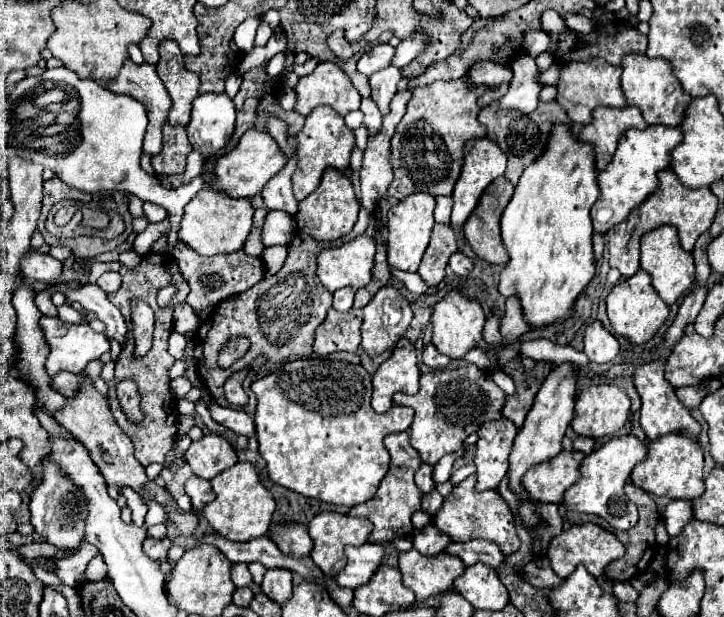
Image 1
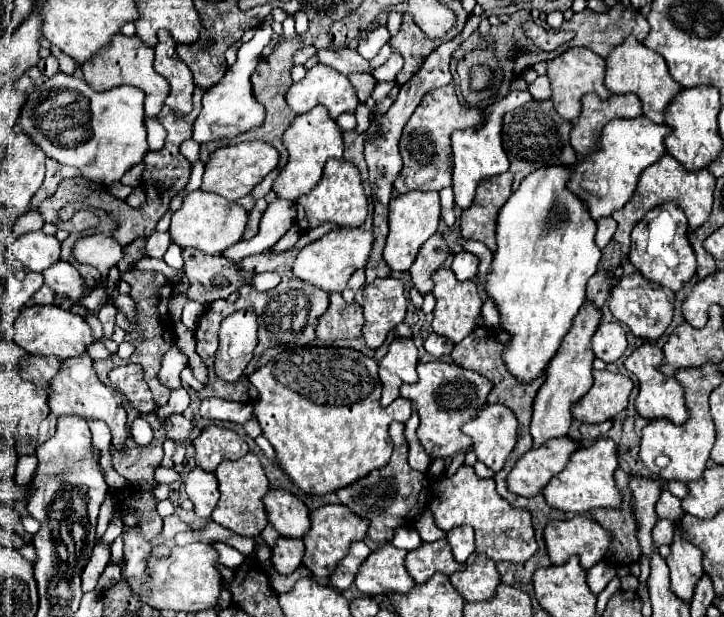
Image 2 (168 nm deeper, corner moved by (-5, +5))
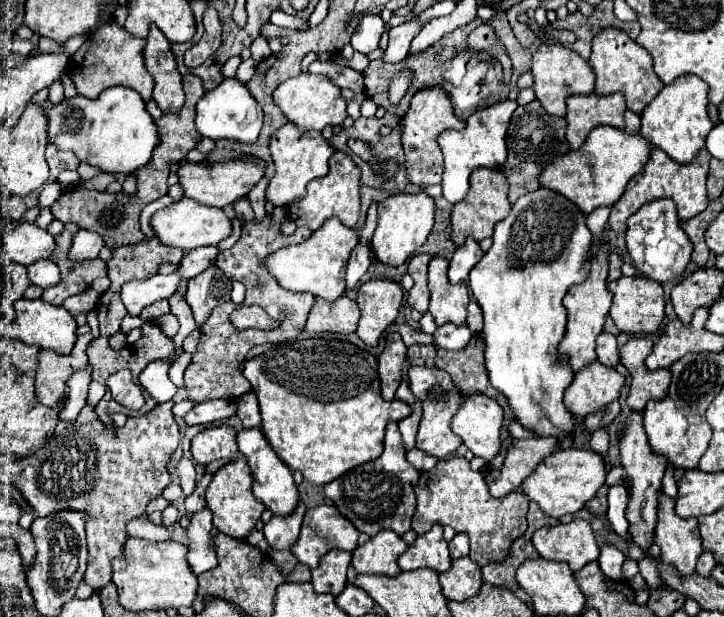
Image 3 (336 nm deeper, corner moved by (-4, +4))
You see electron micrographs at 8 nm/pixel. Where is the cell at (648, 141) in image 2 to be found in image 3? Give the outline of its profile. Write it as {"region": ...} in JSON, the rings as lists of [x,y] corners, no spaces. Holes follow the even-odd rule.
{"region":[[[597,126],[591,130],[579,150],[571,150],[569,154],[561,156],[557,162],[553,162],[553,166],[547,166],[537,180],[543,188],[569,198],[573,204],[579,206],[583,214],[591,214],[595,208],[613,206],[621,198],[627,182],[645,166],[649,152],[651,142],[647,142],[641,134],[629,136],[621,128]]]}

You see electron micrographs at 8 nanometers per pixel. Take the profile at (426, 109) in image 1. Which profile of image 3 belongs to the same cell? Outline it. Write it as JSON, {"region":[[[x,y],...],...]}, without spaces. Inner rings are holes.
{"region":[[[423,88],[419,90],[413,100],[409,112],[403,116],[403,134],[401,134],[401,144],[405,152],[405,168],[411,184],[421,186],[421,184],[439,184],[441,174],[443,174],[443,156],[441,148],[437,146],[437,136],[447,130],[463,130],[465,122],[453,116],[453,108],[449,102],[449,96],[439,90],[439,88]]]}

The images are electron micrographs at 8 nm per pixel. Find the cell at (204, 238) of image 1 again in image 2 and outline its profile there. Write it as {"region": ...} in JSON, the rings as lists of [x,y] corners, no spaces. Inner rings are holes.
{"region":[[[196,189],[184,199],[182,207],[176,213],[172,213],[170,237],[182,249],[194,247],[208,255],[220,255],[224,249],[232,247],[234,243],[238,243],[242,239],[246,221],[248,221],[248,211],[242,205],[238,205],[236,201],[230,203],[224,197]]]}

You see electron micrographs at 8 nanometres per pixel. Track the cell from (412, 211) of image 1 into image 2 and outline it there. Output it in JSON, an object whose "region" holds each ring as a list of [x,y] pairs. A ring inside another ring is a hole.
{"region":[[[414,191],[414,193],[398,195],[396,199],[390,201],[388,221],[390,221],[390,233],[384,247],[384,259],[394,271],[408,271],[422,243],[428,241],[438,229],[438,221],[440,221],[438,191]]]}

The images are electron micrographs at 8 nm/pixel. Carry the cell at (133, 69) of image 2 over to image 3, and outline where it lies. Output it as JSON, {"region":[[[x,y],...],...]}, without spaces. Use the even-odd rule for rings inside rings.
{"region":[[[109,20],[95,34],[91,34],[89,40],[71,58],[73,62],[71,62],[69,76],[77,88],[77,94],[93,100],[105,88],[127,86],[137,90],[143,96],[143,100],[149,100],[153,92],[153,78],[143,64],[143,56],[141,56],[143,46],[145,46],[145,38],[137,38],[129,34],[123,26],[119,26],[115,20]]]}

